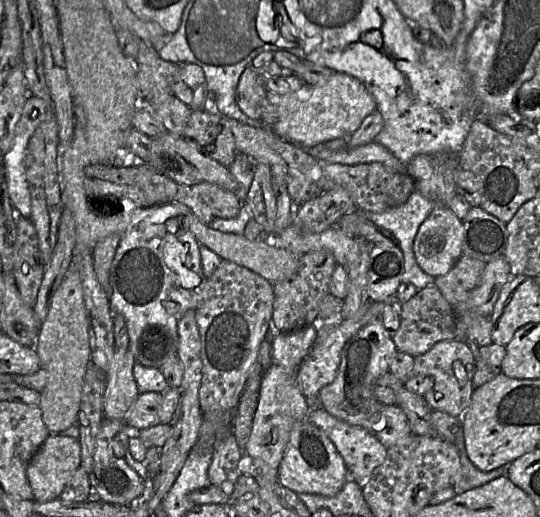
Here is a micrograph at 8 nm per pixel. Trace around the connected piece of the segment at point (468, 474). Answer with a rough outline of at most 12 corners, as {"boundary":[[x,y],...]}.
{"boundary":[[462,426],[452,444],[460,457],[453,489],[457,494],[506,476],[510,464],[489,472],[473,465]]}

